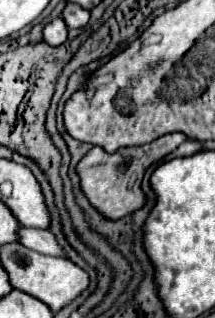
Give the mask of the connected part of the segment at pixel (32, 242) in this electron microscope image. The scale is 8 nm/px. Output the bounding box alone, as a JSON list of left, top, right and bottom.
[17,226,65,256]

